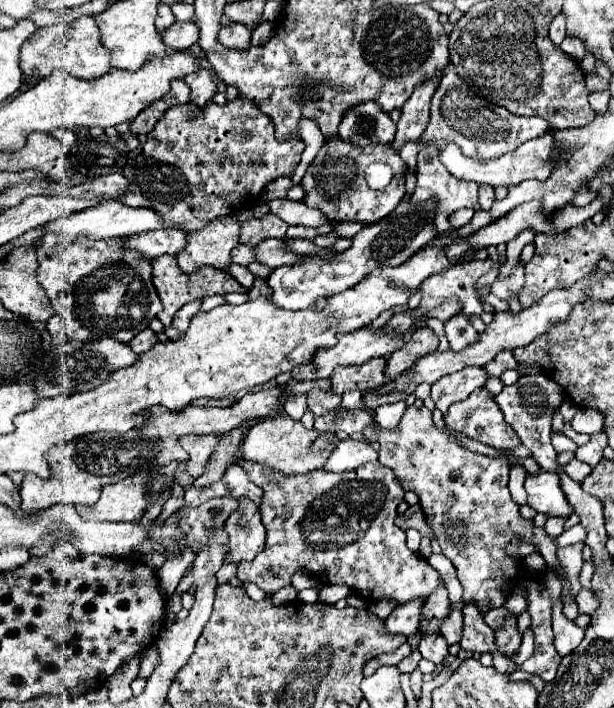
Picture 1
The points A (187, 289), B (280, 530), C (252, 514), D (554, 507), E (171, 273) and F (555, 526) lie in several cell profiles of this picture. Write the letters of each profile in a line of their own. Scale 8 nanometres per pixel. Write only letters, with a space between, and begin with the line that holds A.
A E
B
C
D
F

